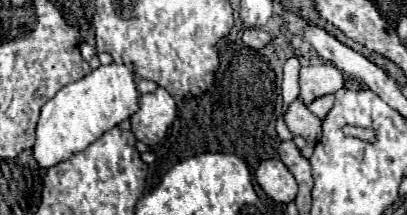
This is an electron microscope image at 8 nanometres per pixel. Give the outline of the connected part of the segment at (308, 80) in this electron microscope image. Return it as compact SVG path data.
M302 66L298 72L300 78L300 100L310 106L316 98L334 94L344 86L343 73L336 66Z

